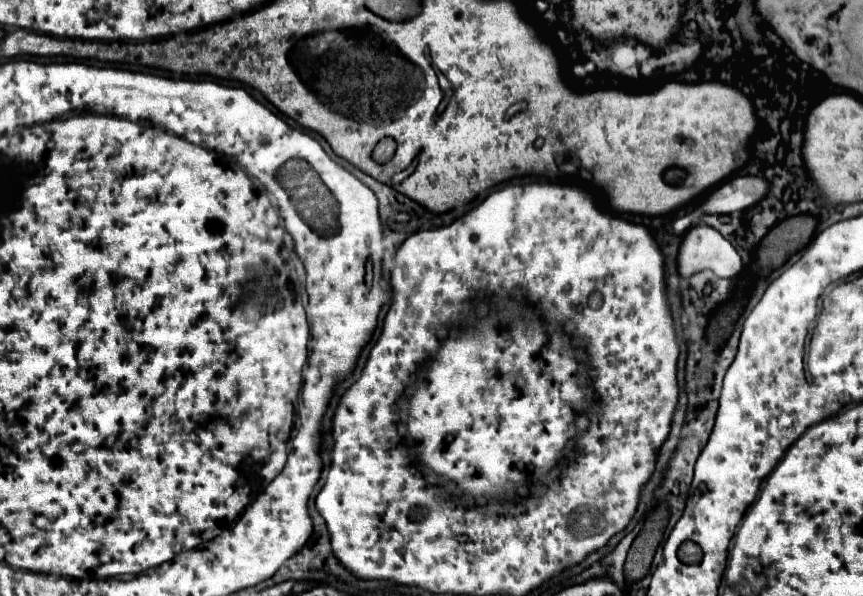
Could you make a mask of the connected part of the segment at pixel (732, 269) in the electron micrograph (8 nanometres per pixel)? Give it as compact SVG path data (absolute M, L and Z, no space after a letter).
M706 224L690 228L682 240L680 252L678 252L678 272L680 276L688 278L694 272L700 272L704 268L710 268L716 272L716 276L720 278L730 278L730 280L738 280L740 276L746 274L746 266L742 262L742 258L738 256L736 250L730 250L730 242L718 242L718 232Z

